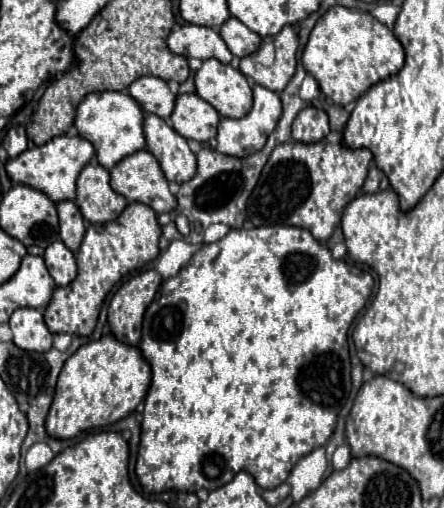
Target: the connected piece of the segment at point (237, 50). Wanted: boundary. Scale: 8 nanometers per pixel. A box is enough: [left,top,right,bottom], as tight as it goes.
[221,17,261,57]

